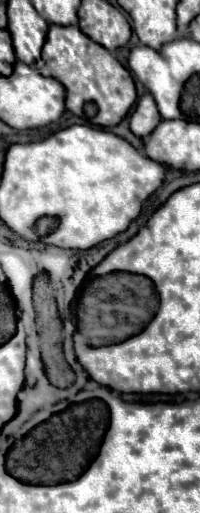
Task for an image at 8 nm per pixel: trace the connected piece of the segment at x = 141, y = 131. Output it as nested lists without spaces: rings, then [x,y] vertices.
[[[144,93],[140,99],[138,99],[138,105],[130,117],[130,129],[134,135],[138,137],[146,137],[154,131],[154,127],[162,121],[160,113],[158,113],[158,107],[156,107],[156,101],[150,93]]]

